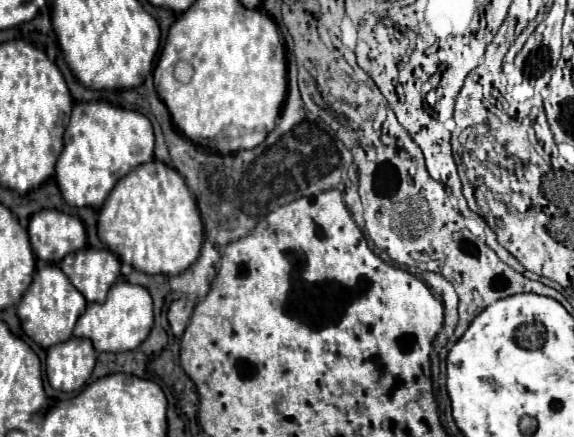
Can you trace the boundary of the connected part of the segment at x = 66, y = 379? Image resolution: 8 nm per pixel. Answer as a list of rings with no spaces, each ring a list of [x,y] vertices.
[[[72,337],[48,349],[46,375],[48,383],[56,391],[72,393],[80,391],[92,375],[96,353],[90,339]]]

